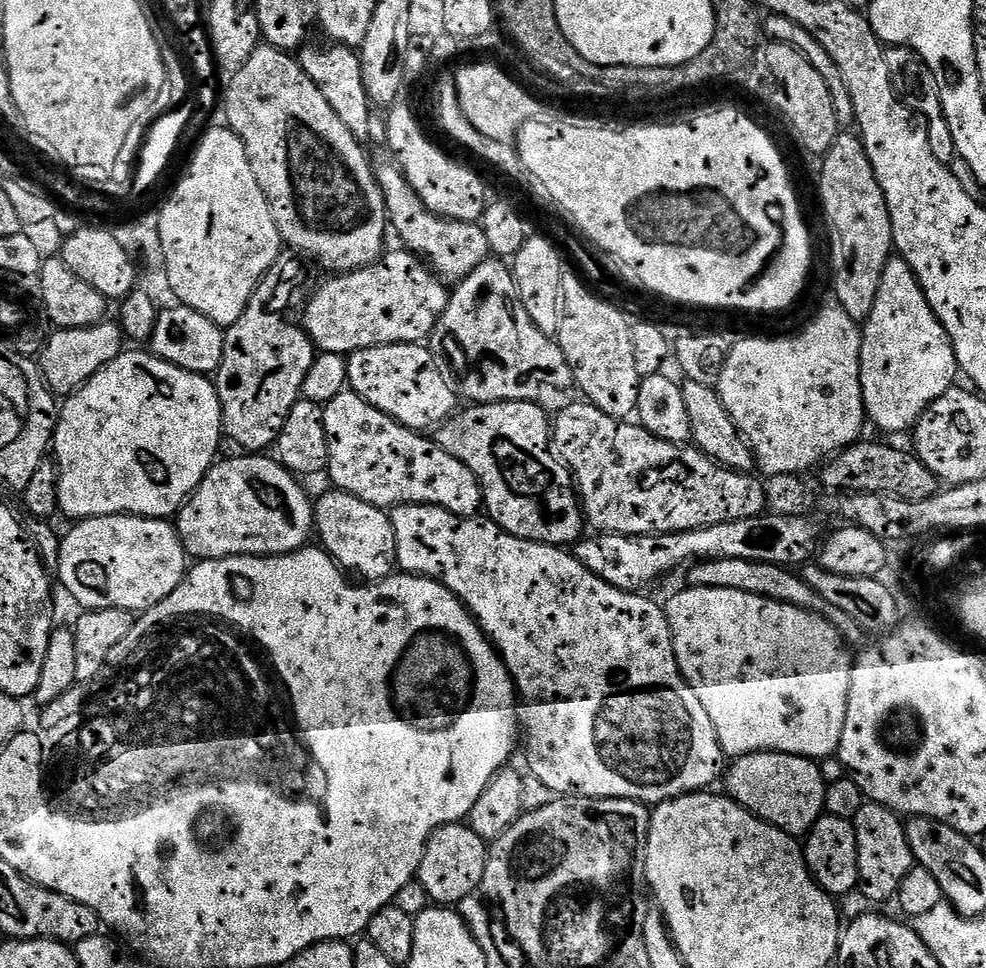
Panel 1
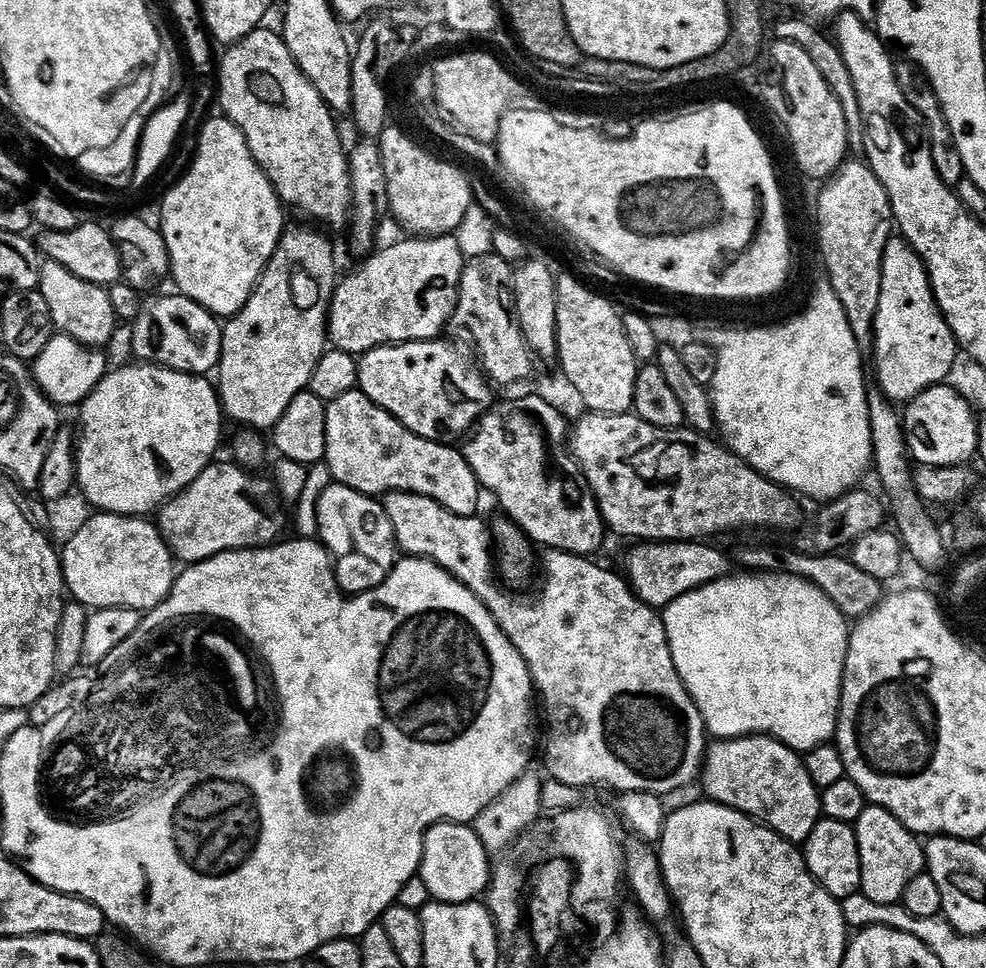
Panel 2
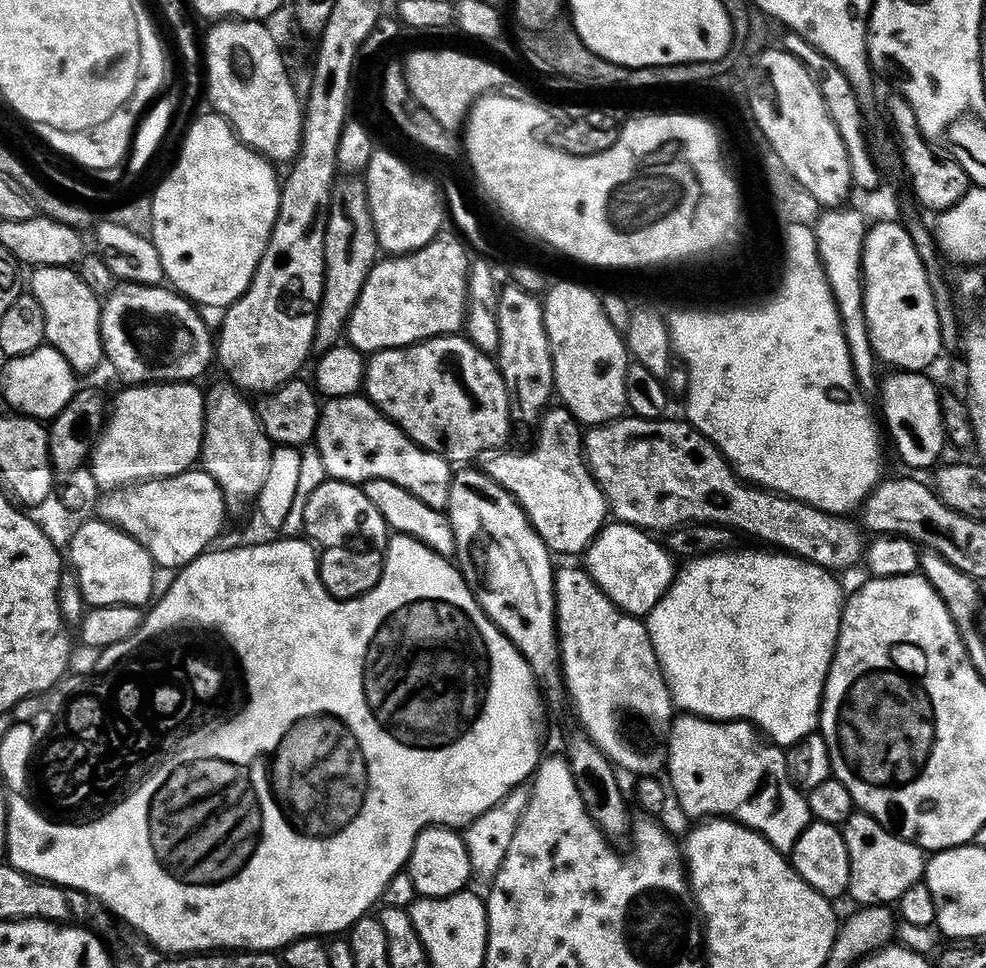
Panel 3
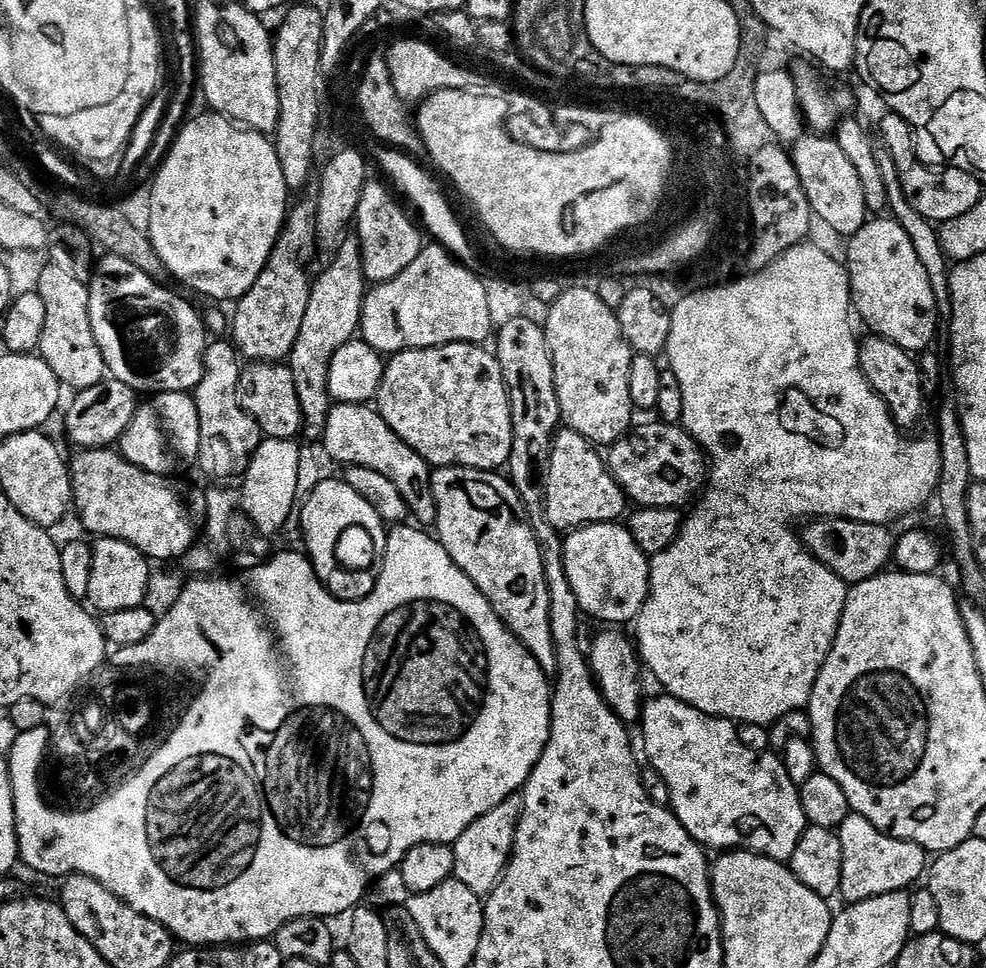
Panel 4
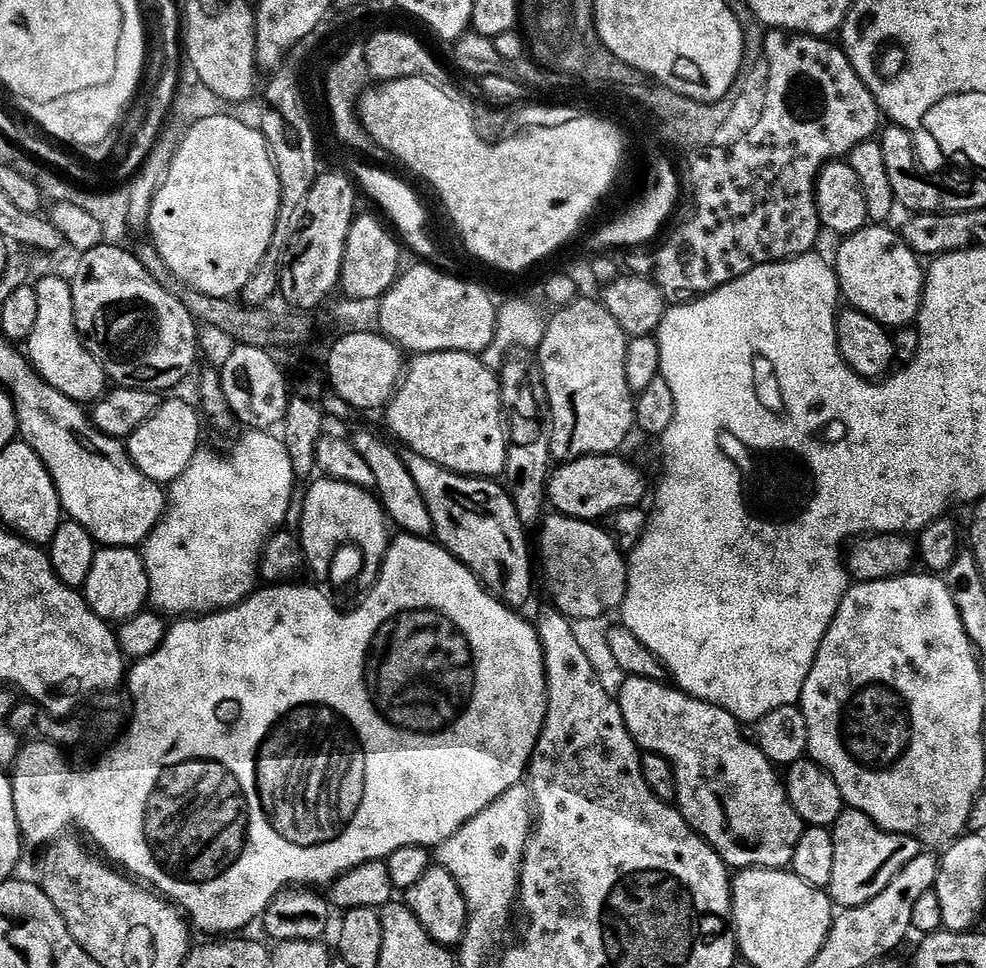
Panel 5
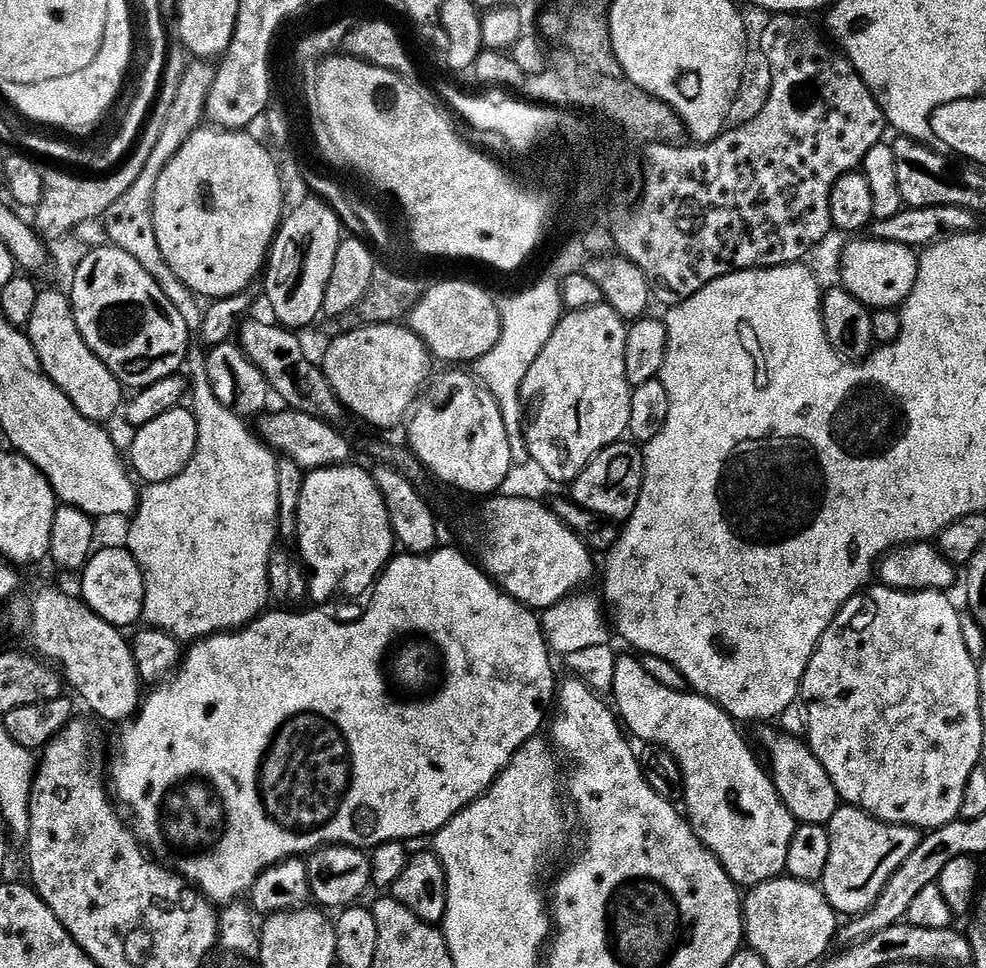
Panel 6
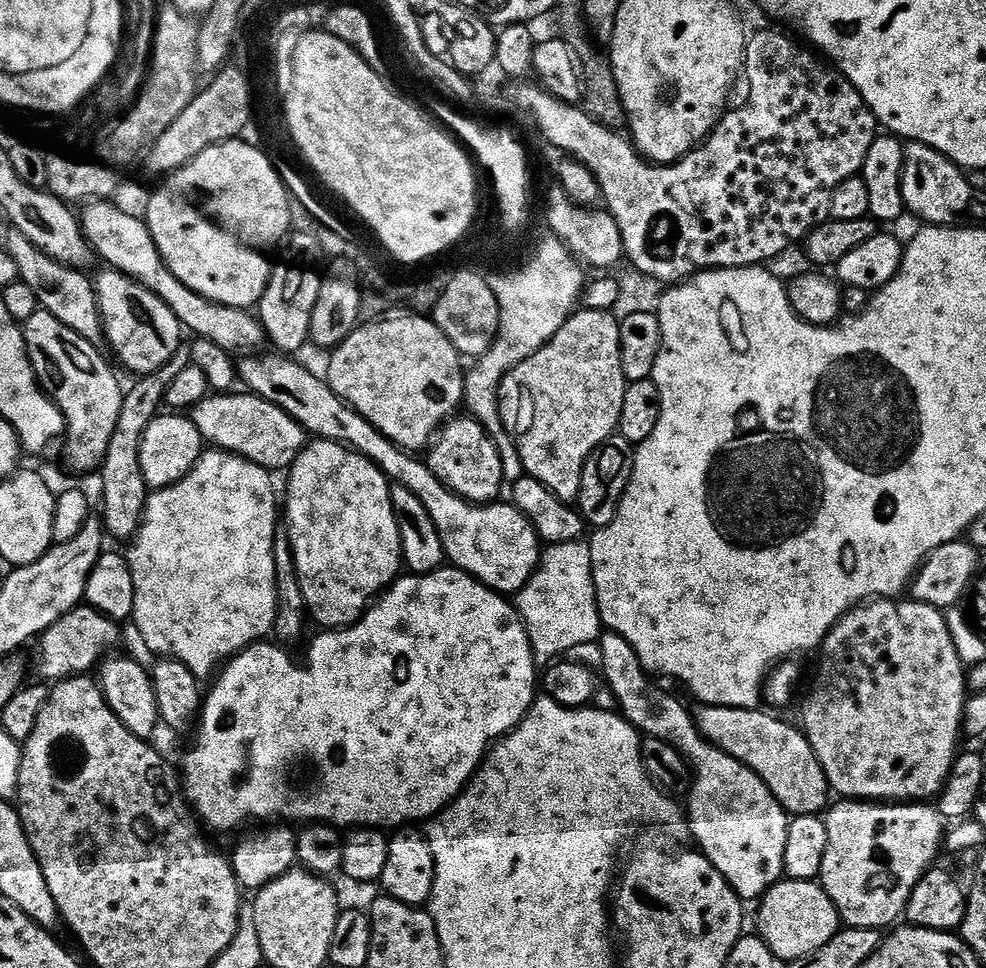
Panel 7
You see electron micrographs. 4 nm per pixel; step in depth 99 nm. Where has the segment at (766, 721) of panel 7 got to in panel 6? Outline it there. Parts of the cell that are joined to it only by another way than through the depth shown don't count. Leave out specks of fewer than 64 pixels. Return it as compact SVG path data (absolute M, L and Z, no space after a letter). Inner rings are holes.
M768 732L764 736L764 746L768 752L770 775L779 792L780 800L790 810L799 823L827 825L841 805L837 788L825 770L818 762L811 748L803 739L796 739L778 732Z

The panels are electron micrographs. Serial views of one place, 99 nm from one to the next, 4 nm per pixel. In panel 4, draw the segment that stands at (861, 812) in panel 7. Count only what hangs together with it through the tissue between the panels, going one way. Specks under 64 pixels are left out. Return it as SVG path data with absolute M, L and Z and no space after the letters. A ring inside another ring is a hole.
M851 814L838 829L842 842L842 882L839 895L855 902L891 892L911 889L911 884L926 872L926 853L913 840L899 840L879 832L866 818Z

